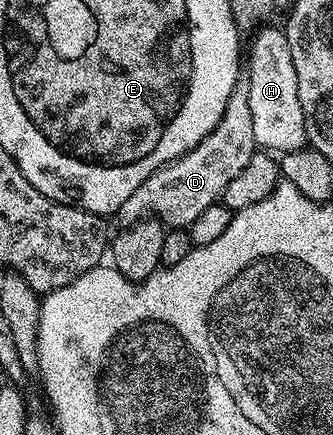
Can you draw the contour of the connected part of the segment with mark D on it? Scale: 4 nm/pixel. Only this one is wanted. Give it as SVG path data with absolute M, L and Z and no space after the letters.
M240 83L229 95L229 103L225 105L217 127L213 127L213 131L209 131L209 135L205 135L197 147L153 171L153 175L149 175L149 179L145 179L145 183L141 183L141 187L137 187L137 191L133 191L125 203L121 203L117 214L118 224L126 227L150 215L171 229L186 230L195 222L197 215L205 211L205 207L216 204L222 198L225 187L229 187L229 183L245 168L245 163L249 163L256 151L249 91L246 84Z

